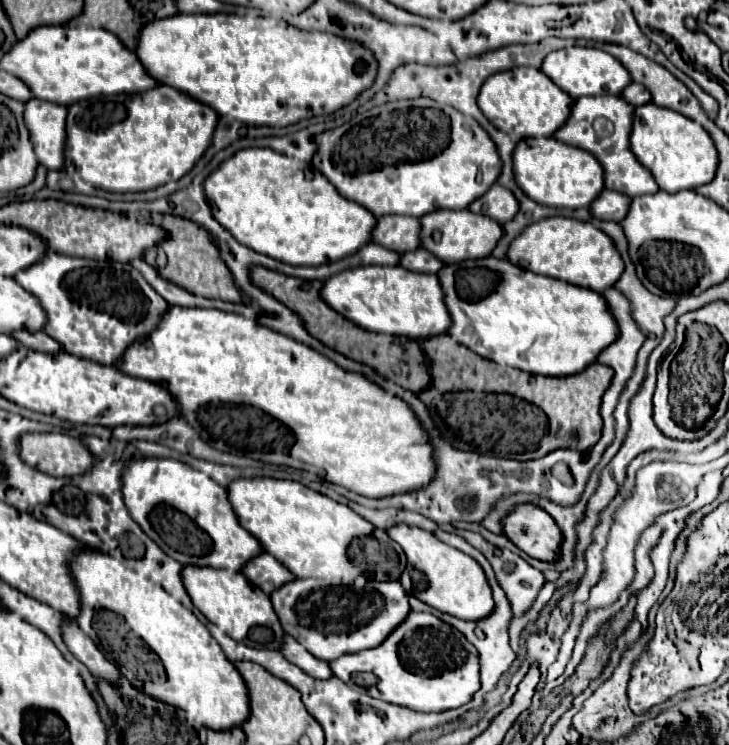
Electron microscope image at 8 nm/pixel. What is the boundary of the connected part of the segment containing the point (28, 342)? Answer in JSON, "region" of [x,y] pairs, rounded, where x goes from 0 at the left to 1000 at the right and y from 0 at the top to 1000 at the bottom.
{"region":[[[21,444],[15,447],[18,455],[23,455],[26,463],[45,468],[45,471],[59,471],[59,474],[75,474],[81,471],[78,458],[73,458],[67,450],[62,450],[59,444],[48,444],[48,447],[37,447],[37,444]]]}

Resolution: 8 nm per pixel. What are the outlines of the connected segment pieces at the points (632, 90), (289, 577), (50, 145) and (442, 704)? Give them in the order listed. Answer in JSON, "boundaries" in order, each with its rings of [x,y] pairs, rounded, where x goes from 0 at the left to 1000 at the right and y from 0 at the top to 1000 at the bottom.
{"boundaries":[[[[866,111],[866,114],[860,114],[860,119],[855,119],[852,130],[855,130],[860,138],[871,141],[871,144],[877,144],[877,141],[893,136],[893,133],[890,133],[893,125],[890,125],[882,114],[877,114],[877,111]]],[[[358,742],[347,750],[342,750],[331,769],[355,791],[361,791],[361,796],[372,796],[377,791],[383,791],[385,785],[391,785],[394,780],[402,780],[402,769],[396,769],[377,748],[372,748],[369,742]]],[[[40,133],[34,138],[32,157],[53,221],[64,227],[84,227],[92,144],[56,133]]],[[[564,820],[520,868],[468,879],[465,885],[451,887],[451,895],[460,909],[476,917],[481,903],[512,903],[517,909],[517,919],[503,928],[531,944],[586,957],[613,954],[646,941],[649,930],[657,925],[654,871],[638,855],[632,860],[632,855],[635,852],[627,844],[608,836],[602,828]]]]}

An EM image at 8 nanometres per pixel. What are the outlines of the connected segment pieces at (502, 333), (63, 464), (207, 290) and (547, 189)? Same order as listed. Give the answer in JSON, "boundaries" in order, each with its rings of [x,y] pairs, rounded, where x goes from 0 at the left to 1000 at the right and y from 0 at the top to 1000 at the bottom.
{"boundaries":[[[[663,345],[654,350],[610,356],[602,364],[602,372],[610,393],[610,409],[619,423],[619,439],[613,450],[619,450],[624,460],[630,458],[630,463],[638,463],[652,477],[684,490],[698,490],[730,503],[776,505],[778,501],[794,501],[794,495],[811,490],[822,471],[846,455],[846,434],[822,393],[786,385],[767,374],[734,369],[706,358],[695,348]]],[[[34,581],[26,587],[26,613],[73,640],[111,638],[128,621],[108,589],[84,581]]],[[[210,286],[207,299],[221,305],[229,313],[229,318],[218,326],[218,334],[226,340],[226,348],[229,348],[229,353],[218,358],[218,369],[224,374],[276,399],[320,404],[320,407],[336,404],[331,391],[320,383],[314,361],[306,356],[300,337],[295,334],[295,329],[289,329],[289,321],[284,318],[284,313],[278,313],[267,299],[240,289],[226,289],[226,286]]],[[[759,184],[715,187],[704,203],[704,238],[726,267],[767,281],[808,278],[827,254],[827,227],[822,216],[811,205],[775,195]]]]}

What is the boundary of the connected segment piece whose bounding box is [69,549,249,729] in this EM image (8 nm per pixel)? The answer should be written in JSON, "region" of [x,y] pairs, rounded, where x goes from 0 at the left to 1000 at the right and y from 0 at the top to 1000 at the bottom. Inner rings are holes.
{"region":[[[106,740],[95,764],[103,774],[100,780],[111,807],[106,836],[119,852],[128,817],[152,817],[155,823],[163,823],[180,847],[224,887],[226,914],[204,917],[191,925],[257,954],[257,965],[270,968],[270,976],[317,979],[317,973],[331,973],[336,968],[342,957],[336,917],[320,890],[306,879],[300,863],[287,852],[284,842],[259,817],[240,807],[224,788],[188,772],[182,764],[139,740]]]}

